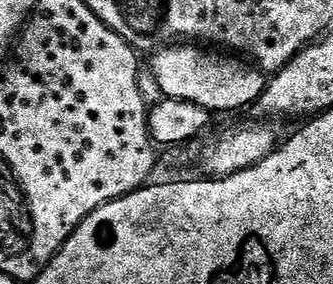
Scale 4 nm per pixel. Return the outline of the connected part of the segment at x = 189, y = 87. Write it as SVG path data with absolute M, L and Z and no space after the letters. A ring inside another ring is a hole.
M169 44L152 55L151 69L164 97L187 100L210 112L252 107L265 91L266 75L256 65L240 57L225 52L208 54L205 50L208 49L197 44Z

